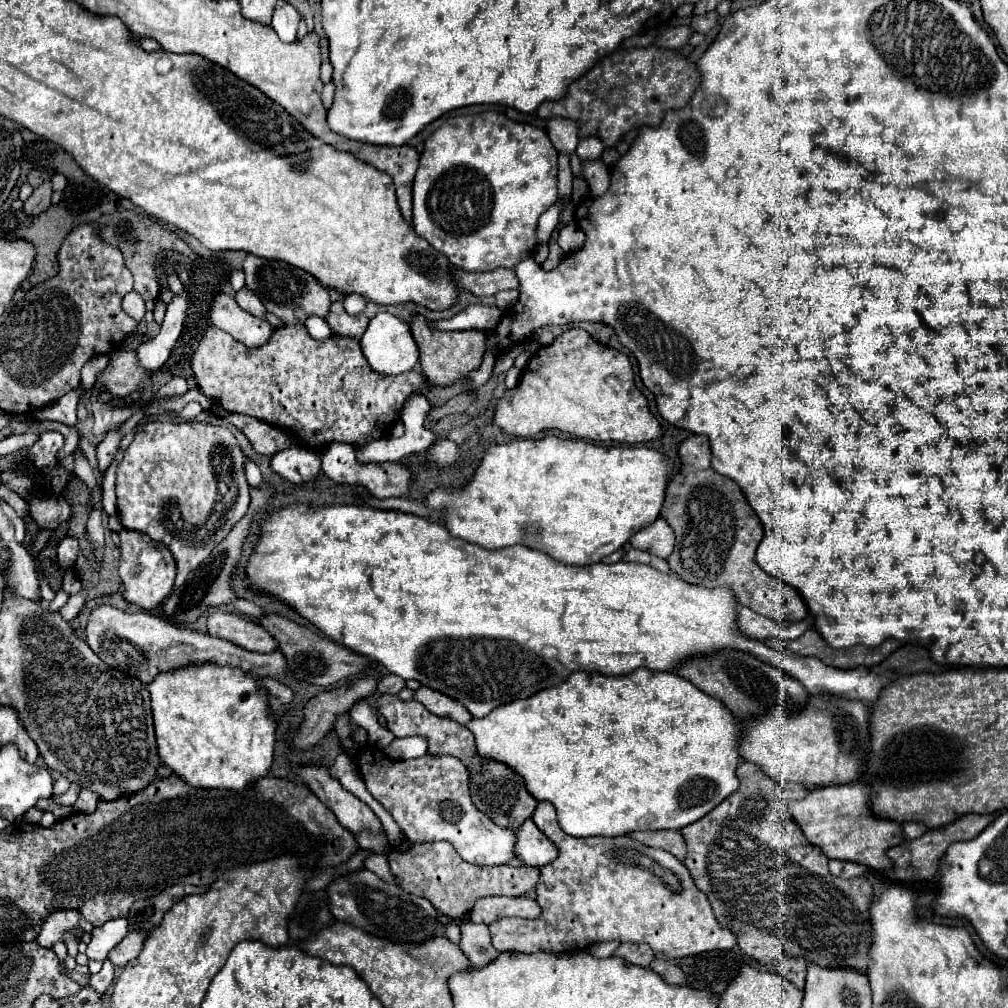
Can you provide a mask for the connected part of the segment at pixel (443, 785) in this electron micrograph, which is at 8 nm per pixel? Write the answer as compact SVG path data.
M366 746L356 762L368 792L392 814L408 840L420 844L446 840L464 860L480 866L504 866L516 860L516 832L492 824L492 820L472 804L468 770L454 756L424 754L410 760L390 760L382 750Z

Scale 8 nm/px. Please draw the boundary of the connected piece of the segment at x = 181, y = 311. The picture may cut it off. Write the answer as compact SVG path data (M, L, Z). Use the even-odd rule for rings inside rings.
M182 292L180 296L174 296L174 300L168 304L162 330L152 340L146 340L138 346L136 360L144 370L158 370L170 358L170 352L182 332L186 306L188 306L186 292Z

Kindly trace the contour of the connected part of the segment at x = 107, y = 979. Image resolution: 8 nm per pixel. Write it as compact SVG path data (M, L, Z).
M106 958L102 970L92 976L90 984L96 988L96 992L102 992L102 994L104 994L104 992L112 986L112 982L114 982L114 964Z

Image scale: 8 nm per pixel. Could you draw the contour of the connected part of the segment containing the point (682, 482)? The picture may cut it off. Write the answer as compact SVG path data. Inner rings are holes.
M698 434L688 436L678 446L678 456L680 456L682 466L680 466L680 472L668 484L664 508L660 512L660 516L676 532L676 548L674 548L672 556L668 556L668 566L672 568L672 572L678 574L682 580L686 580L690 584L698 584L698 586L716 588L716 586L728 584L734 590L734 594L742 606L748 606L754 612L768 616L772 620L778 620L778 622L804 620L808 616L808 608L806 608L802 596L796 590L792 590L788 584L784 584L782 580L776 580L774 576L762 572L758 568L758 564L754 562L754 552L762 540L762 524L760 524L756 512L750 508L750 504L744 498L738 484L712 470L708 438L698 436Z

